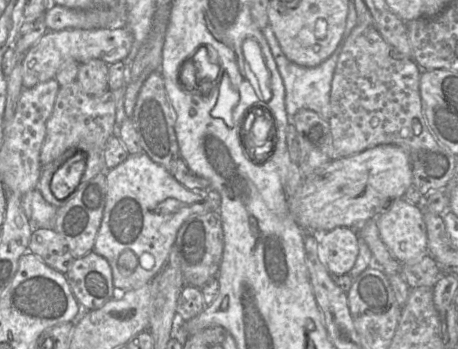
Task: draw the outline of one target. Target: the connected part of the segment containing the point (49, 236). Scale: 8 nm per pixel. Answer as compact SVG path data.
M34 228L28 250L63 274L68 272L75 260L66 241L53 228Z

